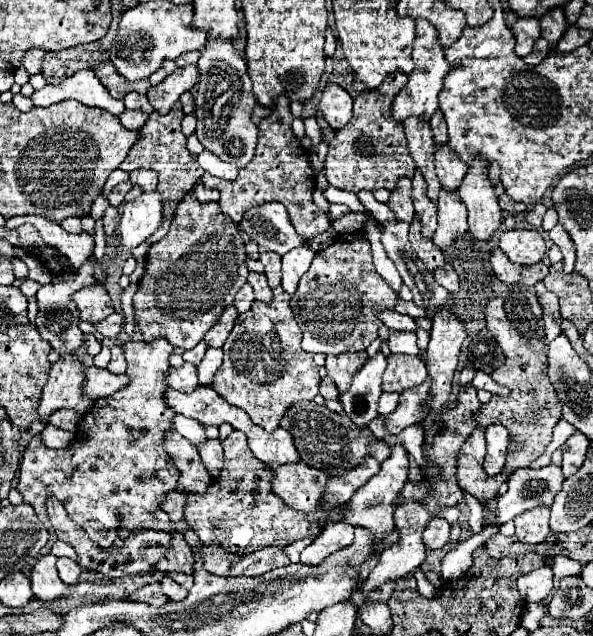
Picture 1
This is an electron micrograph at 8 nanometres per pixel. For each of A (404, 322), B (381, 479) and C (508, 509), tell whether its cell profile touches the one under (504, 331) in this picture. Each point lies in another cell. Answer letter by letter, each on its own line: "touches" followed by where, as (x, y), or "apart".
A: apart
B: apart
C: touches (518, 468)

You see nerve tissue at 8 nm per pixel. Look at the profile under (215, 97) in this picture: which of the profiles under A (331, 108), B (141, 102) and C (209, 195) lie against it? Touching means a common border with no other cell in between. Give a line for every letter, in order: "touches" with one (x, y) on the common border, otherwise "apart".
A: apart
B: apart
C: apart

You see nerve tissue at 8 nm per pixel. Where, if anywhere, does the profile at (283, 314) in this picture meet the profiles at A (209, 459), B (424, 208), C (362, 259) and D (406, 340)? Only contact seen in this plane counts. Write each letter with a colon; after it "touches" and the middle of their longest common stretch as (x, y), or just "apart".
A: apart
B: apart
C: touches (299, 326)
D: apart

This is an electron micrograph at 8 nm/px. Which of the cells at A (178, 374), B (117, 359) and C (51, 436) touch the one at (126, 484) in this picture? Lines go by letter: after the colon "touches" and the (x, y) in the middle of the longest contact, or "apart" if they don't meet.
A: touches (166, 376)
B: touches (124, 358)
C: touches (57, 448)

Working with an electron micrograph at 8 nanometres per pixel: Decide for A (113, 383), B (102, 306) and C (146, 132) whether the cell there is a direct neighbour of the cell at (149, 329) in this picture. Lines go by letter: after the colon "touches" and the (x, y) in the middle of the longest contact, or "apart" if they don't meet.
A: apart
B: apart
C: touches (175, 207)

